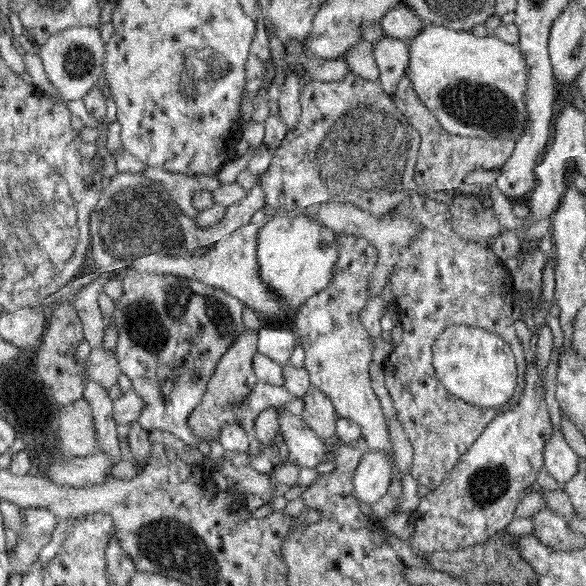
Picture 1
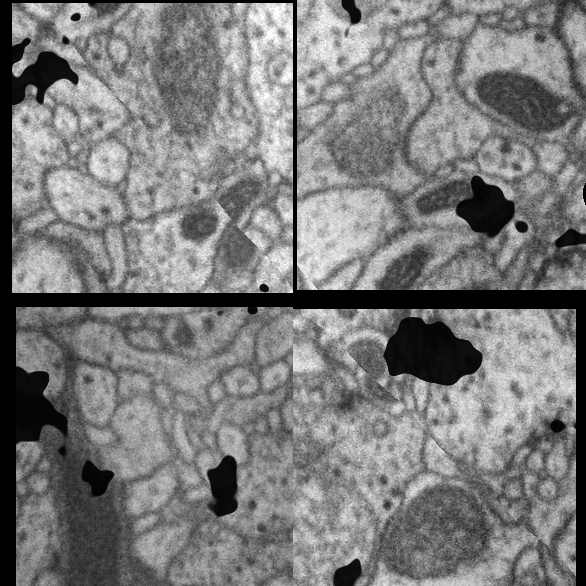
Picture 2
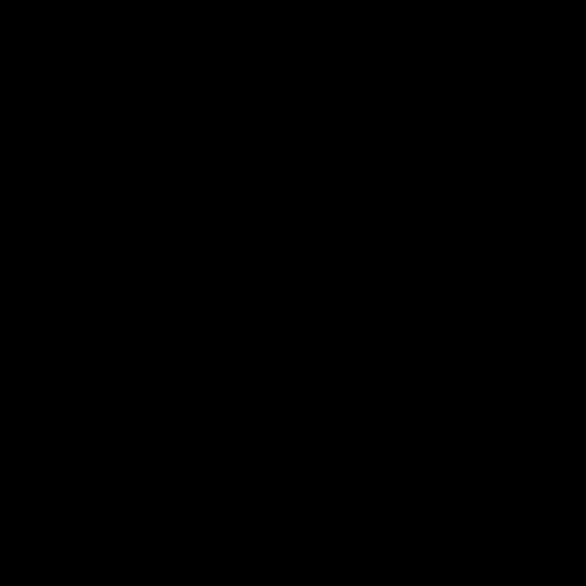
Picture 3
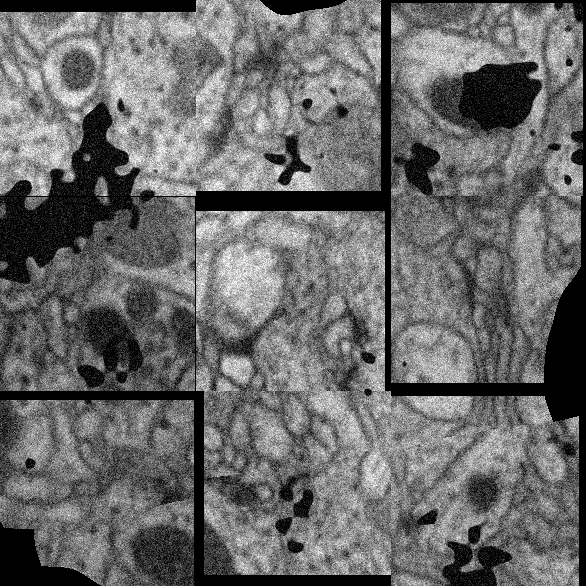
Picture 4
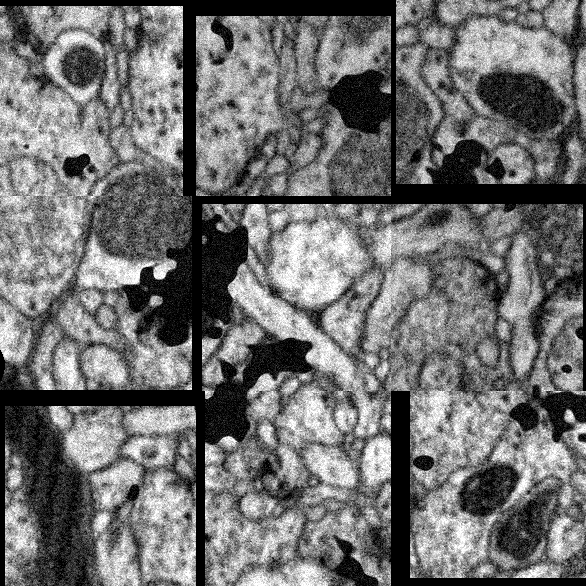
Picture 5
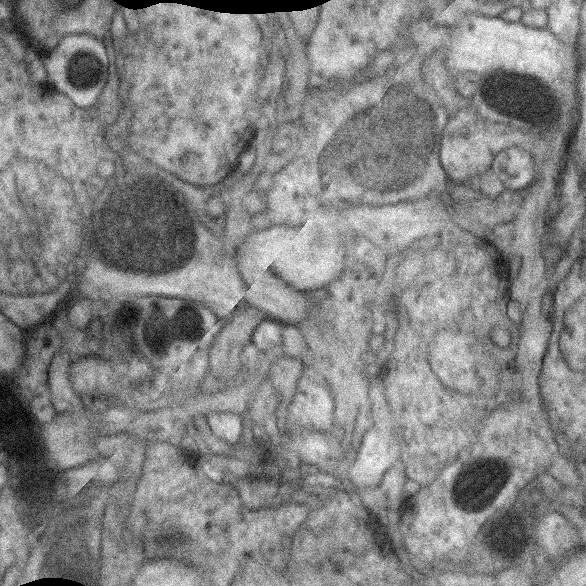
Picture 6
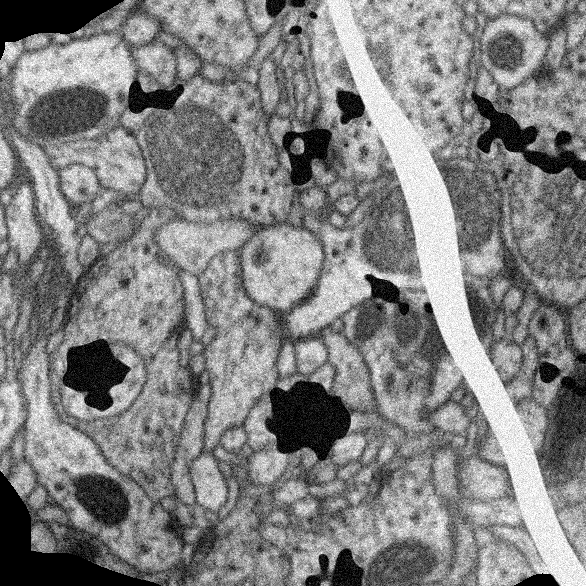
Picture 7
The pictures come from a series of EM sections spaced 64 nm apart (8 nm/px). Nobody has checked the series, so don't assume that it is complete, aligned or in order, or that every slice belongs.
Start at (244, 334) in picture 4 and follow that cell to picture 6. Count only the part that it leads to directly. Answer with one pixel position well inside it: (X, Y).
(308, 245)

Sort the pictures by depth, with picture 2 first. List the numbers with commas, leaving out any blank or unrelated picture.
2, 5, 6, 7, 1, 4

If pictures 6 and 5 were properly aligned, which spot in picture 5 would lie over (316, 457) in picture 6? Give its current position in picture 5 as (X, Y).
(315, 468)

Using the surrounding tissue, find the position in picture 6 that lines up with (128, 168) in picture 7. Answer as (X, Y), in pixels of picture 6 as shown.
(458, 153)

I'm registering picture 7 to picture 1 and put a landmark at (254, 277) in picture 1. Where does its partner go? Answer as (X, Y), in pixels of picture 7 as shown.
(330, 289)

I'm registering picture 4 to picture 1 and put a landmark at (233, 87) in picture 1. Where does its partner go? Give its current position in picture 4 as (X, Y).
(222, 81)

